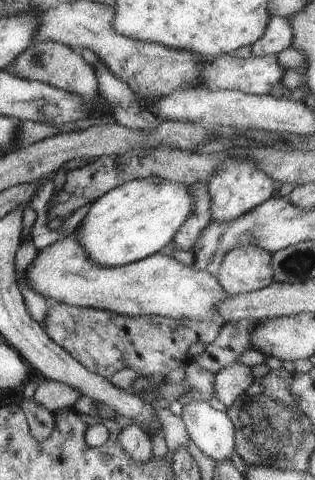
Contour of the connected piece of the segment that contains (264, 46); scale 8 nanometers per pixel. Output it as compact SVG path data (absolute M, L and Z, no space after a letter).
M271 17L265 27L263 36L252 44L252 56L278 55L291 47L294 32L286 18Z

